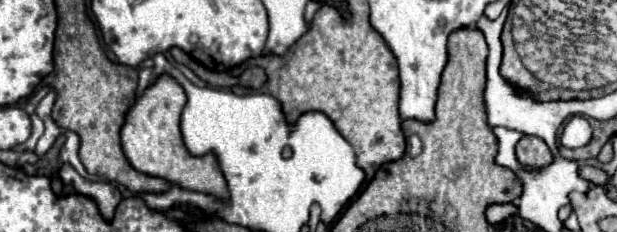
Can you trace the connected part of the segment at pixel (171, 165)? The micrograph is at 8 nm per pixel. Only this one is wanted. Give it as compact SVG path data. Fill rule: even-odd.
M160 76L152 86L146 88L146 92L134 102L126 116L126 124L122 128L122 148L138 172L144 172L148 176L162 178L170 184L176 184L184 190L194 192L206 192L222 202L228 204L228 188L226 180L218 168L218 162L214 156L202 156L194 158L188 154L182 142L180 134L180 114L186 104L186 94L182 86L172 80L170 76Z

